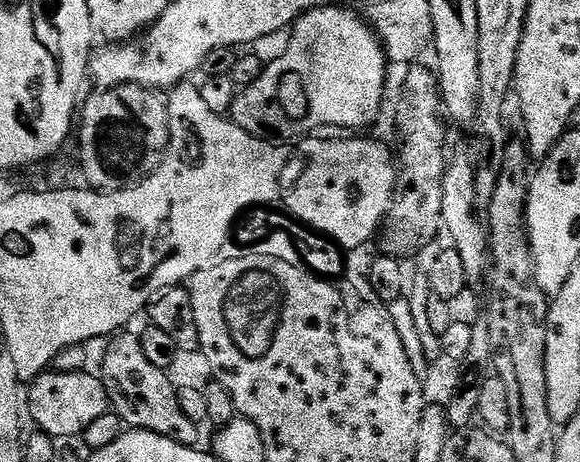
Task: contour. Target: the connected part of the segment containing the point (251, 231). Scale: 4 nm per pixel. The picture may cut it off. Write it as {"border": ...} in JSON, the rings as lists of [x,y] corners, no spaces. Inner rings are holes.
{"border":[[[288,165],[277,172],[277,198],[267,201],[253,201],[247,205],[243,205],[241,209],[234,213],[229,220],[229,226],[226,226],[224,244],[217,252],[217,258],[221,257],[239,257],[245,255],[247,258],[253,255],[261,245],[271,243],[278,239],[278,242],[285,241],[285,237],[281,235],[273,235],[273,227],[277,227],[279,231],[295,231],[293,235],[297,235],[297,239],[291,239],[289,245],[293,243],[293,247],[297,245],[297,251],[305,251],[301,253],[301,257],[305,259],[315,259],[317,253],[317,261],[301,261],[301,269],[305,269],[305,273],[309,273],[309,277],[313,277],[313,281],[321,281],[321,285],[330,285],[332,289],[345,289],[347,279],[351,275],[349,269],[349,257],[351,250],[344,246],[344,242],[340,238],[332,237],[326,230],[323,229],[299,229],[299,219],[304,219],[301,214],[297,213],[296,209],[289,203],[291,196],[297,194],[297,189],[304,175],[309,173],[307,165]],[[289,219],[289,221],[287,221]],[[285,225],[285,227],[281,227]],[[299,235],[303,241],[299,241]]]}

